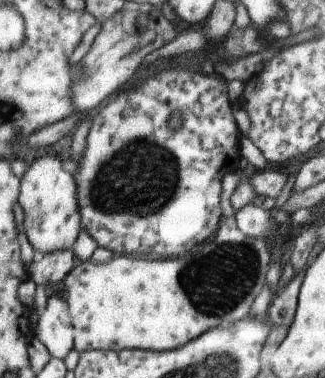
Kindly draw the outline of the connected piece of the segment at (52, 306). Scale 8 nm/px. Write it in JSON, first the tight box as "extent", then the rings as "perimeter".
{"extent":[35,294,75,359],"perimeter":[[[58,294],[47,297],[47,304],[36,323],[35,337],[51,352],[52,357],[65,359],[75,349],[72,313],[68,301]]]}

